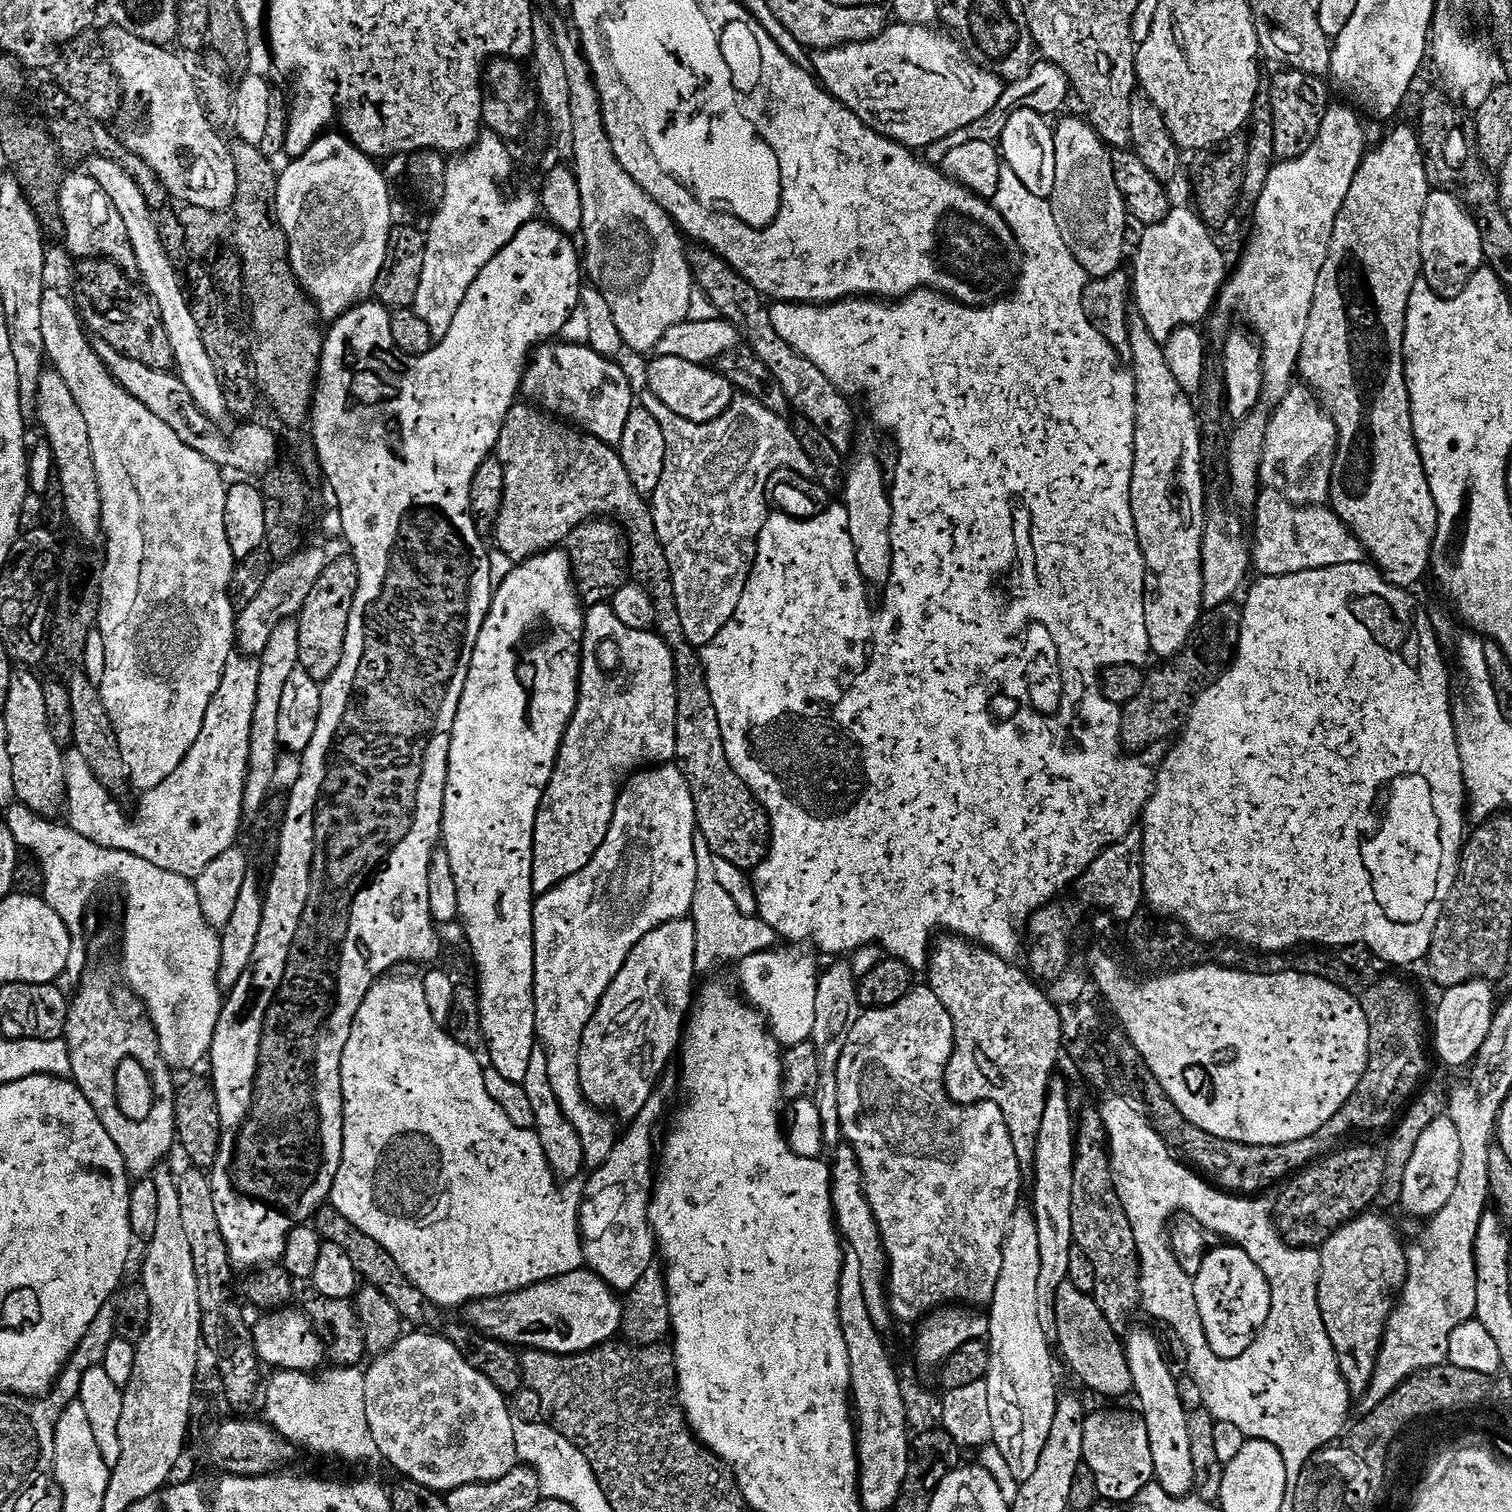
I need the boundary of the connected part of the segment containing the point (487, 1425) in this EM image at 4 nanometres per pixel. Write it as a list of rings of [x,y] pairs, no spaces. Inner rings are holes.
[[[428,1330],[409,1331],[390,1351],[375,1357],[371,1363],[364,1372],[366,1422],[370,1422],[377,1453],[404,1475],[401,1477],[447,1494],[462,1486],[494,1482],[517,1467],[514,1413],[508,1409],[509,1401],[489,1378],[466,1362],[445,1335]]]

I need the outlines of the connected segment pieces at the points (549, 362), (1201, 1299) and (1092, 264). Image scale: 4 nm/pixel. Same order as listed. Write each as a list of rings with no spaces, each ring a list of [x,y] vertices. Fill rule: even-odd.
[[[542,344],[532,353],[524,370],[523,399],[589,436],[597,436],[602,442],[618,446],[634,401],[632,384],[616,364],[615,359],[605,359],[584,344]]]
[[[1200,1222],[1200,1228],[1208,1234],[1208,1242],[1200,1258],[1196,1260],[1196,1268],[1182,1272],[1182,1276],[1188,1280],[1188,1292],[1194,1294],[1194,1300],[1190,1304],[1192,1308],[1196,1308],[1196,1314],[1192,1314],[1190,1318],[1196,1318],[1200,1322],[1206,1350],[1210,1350],[1212,1356],[1216,1356],[1218,1360],[1226,1362],[1230,1356],[1238,1356],[1248,1348],[1252,1348],[1264,1324],[1270,1322],[1270,1308],[1274,1308],[1274,1286],[1268,1274],[1264,1272],[1264,1268],[1250,1256],[1248,1248],[1238,1238],[1232,1238],[1226,1232],[1214,1230],[1206,1222]]]
[[[1080,116],[1057,121],[1053,136],[1054,190],[1048,201],[1055,225],[1089,279],[1108,277],[1123,265],[1126,224],[1130,222],[1126,202],[1114,179],[1111,151],[1087,119]]]

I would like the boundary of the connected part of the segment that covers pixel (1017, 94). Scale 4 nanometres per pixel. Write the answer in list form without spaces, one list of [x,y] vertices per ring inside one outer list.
[[[1037,62],[1032,65],[1030,74],[1026,74],[1026,78],[1011,81],[1005,87],[1002,98],[998,98],[998,102],[994,105],[994,110],[990,110],[990,114],[978,118],[978,122],[970,122],[970,126],[966,126],[962,130],[954,130],[954,134],[950,134],[946,138],[934,142],[929,148],[923,149],[923,159],[927,163],[940,166],[943,165],[946,154],[950,154],[950,150],[955,150],[956,147],[962,146],[965,142],[999,141],[1010,114],[1014,114],[1018,110],[1034,110],[1039,116],[1052,118],[1052,115],[1067,102],[1068,96],[1070,100],[1068,75],[1056,64]]]

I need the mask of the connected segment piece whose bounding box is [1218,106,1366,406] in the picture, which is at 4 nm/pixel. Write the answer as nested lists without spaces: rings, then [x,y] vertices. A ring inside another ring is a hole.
[[[1332,106],[1327,109],[1317,137],[1301,157],[1292,161],[1279,161],[1270,170],[1262,196],[1254,201],[1256,229],[1248,240],[1248,249],[1245,250],[1236,273],[1227,277],[1218,297],[1219,307],[1224,307],[1228,312],[1241,308],[1245,318],[1256,327],[1255,335],[1262,345],[1264,365],[1262,396],[1272,406],[1281,404],[1284,395],[1293,387],[1302,354],[1302,338],[1306,338],[1306,326],[1310,323],[1310,306],[1314,306],[1318,274],[1322,274],[1322,266],[1326,266],[1326,254],[1330,254],[1330,242],[1334,238],[1334,224],[1338,222],[1342,202],[1346,202],[1346,194],[1350,194],[1350,182],[1354,182],[1354,174],[1366,155],[1361,117],[1357,109],[1343,107]]]

